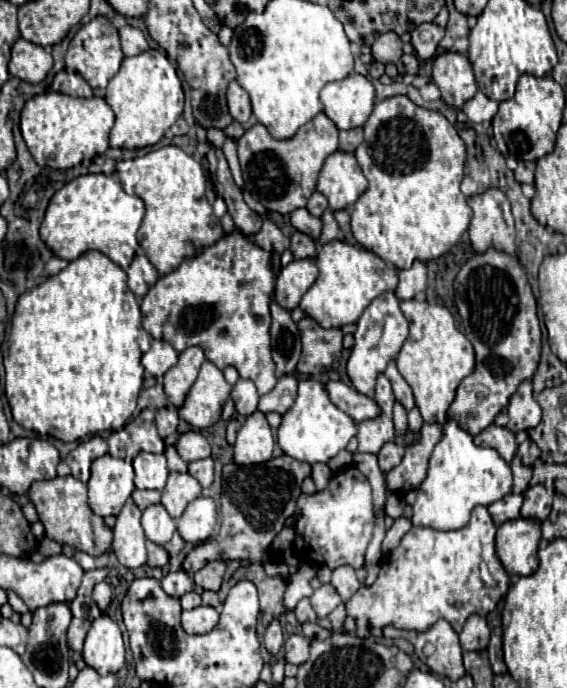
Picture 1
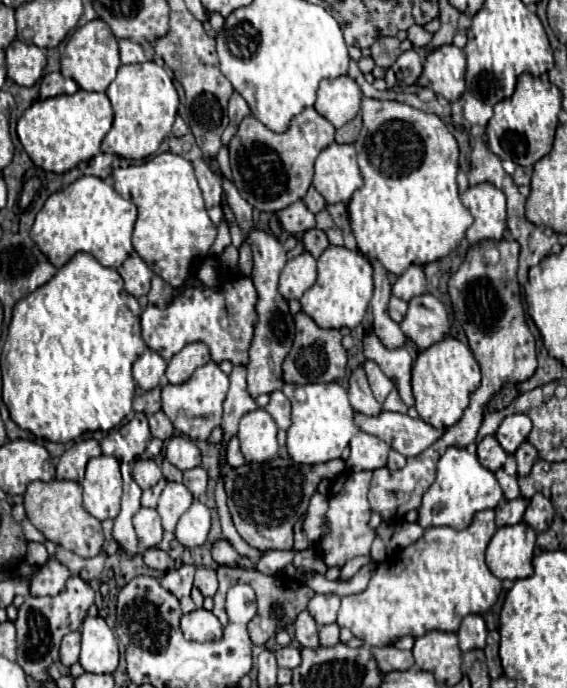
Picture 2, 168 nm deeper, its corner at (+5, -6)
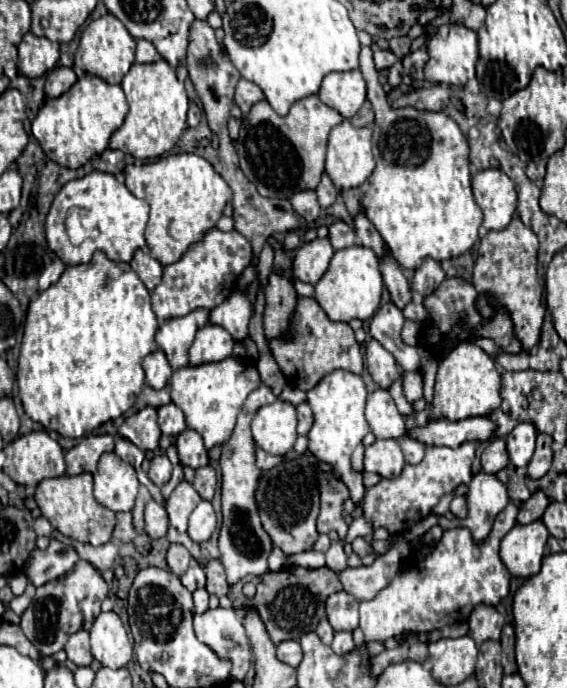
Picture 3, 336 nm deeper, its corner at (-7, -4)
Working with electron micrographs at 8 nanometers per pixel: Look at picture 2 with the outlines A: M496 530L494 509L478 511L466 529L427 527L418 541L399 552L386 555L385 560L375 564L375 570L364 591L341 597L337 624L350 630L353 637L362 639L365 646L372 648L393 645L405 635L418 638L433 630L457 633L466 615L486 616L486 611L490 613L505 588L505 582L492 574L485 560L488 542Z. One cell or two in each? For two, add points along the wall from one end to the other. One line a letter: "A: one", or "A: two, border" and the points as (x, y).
A: one

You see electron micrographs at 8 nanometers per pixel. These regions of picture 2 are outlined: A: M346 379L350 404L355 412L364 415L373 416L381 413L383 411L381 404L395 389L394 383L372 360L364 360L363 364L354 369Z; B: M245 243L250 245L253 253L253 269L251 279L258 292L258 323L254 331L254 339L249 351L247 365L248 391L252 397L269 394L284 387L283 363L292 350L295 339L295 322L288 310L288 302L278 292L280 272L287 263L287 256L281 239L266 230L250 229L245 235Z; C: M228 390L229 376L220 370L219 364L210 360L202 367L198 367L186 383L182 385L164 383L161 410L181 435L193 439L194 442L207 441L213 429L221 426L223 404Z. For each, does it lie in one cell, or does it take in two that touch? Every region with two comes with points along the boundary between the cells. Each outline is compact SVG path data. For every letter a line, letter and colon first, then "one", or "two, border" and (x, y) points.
A: two, border (363, 364), (372, 394), (381, 403)
B: one
C: one

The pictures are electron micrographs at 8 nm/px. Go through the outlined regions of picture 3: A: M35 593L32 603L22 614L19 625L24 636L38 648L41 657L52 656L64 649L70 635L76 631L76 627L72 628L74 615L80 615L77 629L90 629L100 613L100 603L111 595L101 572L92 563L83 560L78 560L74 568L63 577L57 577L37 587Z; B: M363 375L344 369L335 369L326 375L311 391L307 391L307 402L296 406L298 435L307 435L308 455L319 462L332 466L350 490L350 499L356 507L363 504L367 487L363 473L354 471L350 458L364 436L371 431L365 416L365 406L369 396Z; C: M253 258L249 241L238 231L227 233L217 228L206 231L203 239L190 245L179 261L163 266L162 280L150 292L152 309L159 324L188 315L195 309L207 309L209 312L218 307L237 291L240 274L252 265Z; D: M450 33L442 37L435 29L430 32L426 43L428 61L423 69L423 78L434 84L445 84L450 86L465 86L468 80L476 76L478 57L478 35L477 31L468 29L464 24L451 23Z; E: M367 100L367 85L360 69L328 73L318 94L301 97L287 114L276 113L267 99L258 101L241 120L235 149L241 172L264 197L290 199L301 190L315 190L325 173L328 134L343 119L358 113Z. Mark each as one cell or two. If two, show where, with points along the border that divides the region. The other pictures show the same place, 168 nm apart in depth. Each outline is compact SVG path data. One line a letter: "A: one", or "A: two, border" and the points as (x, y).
A: one
B: two, border (307, 401), (313, 415), (313, 422), (307, 432), (308, 435)
C: one
D: one
E: two, border (318, 94), (317, 96), (323, 102), (333, 108), (343, 118)

